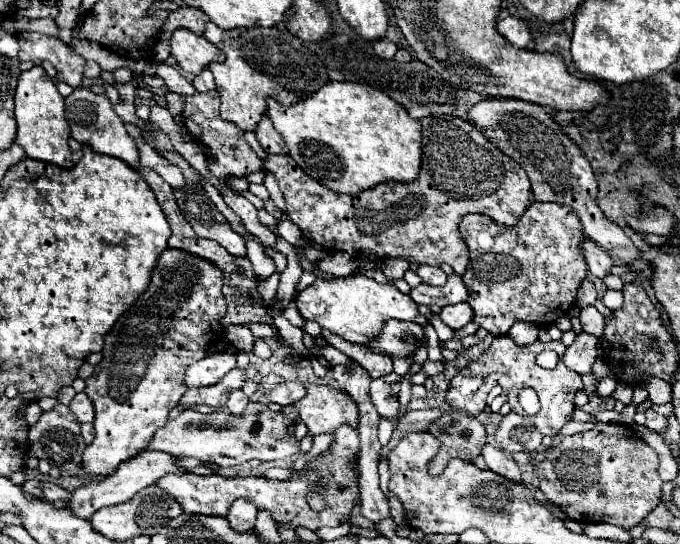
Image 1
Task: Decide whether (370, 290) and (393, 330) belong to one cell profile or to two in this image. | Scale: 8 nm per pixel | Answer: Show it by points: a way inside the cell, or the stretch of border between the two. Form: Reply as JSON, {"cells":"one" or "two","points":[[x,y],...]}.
{"cells":"two","points":[[365,345],[373,336],[376,336],[381,331],[384,323],[390,319],[413,321],[424,328]]}

